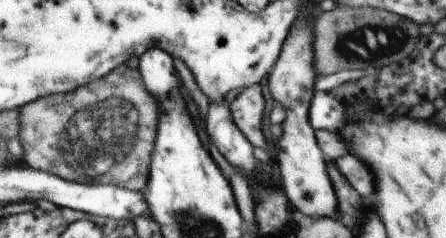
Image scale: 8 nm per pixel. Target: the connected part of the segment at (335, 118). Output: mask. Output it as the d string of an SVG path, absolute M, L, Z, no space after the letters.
M317 90L310 103L309 118L313 129L335 132L345 119L345 111L327 92Z

